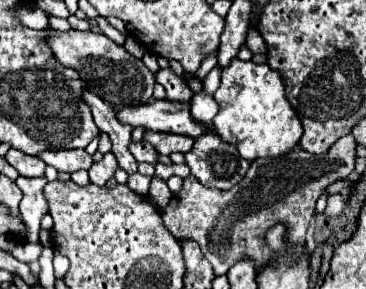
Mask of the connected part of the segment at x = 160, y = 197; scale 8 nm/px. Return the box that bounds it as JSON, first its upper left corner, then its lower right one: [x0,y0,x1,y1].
[148,176,172,208]

